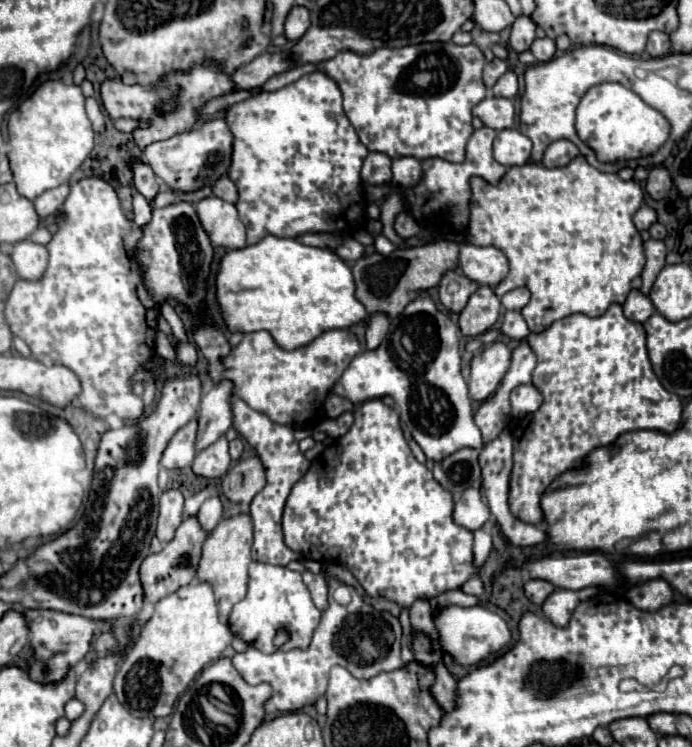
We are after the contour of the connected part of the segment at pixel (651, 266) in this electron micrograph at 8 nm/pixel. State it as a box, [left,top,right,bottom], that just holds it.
[641,238,665,294]

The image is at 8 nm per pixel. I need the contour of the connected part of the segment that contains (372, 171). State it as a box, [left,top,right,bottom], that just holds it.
[361,152,391,186]

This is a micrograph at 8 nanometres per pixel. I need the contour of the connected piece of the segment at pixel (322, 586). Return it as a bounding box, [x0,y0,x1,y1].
[303,570,327,610]

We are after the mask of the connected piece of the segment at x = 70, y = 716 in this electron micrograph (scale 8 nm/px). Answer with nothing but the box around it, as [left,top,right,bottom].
[65,698,85,722]

